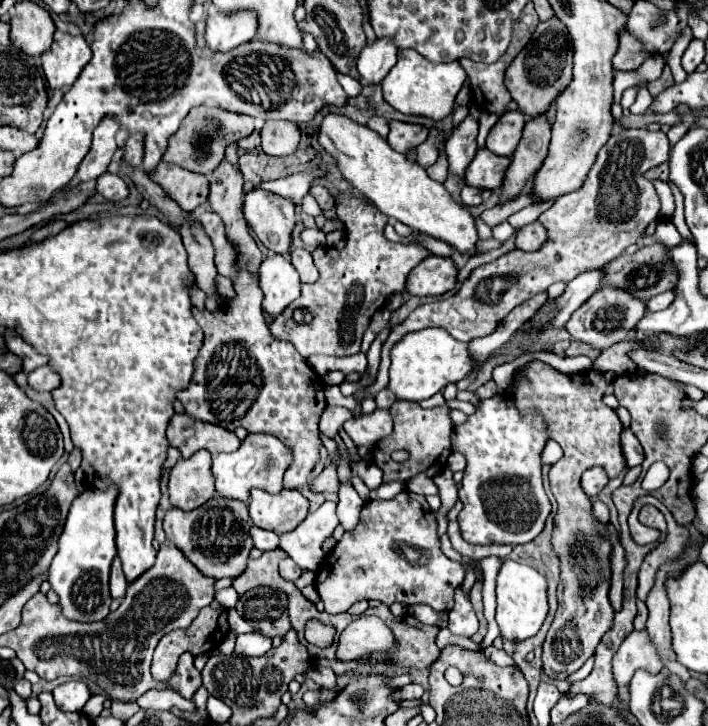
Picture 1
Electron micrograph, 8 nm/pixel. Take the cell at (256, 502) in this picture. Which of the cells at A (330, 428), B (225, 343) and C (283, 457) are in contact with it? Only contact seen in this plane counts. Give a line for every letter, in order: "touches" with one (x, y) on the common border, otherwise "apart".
A: apart
B: touches (291, 488)
C: touches (264, 491)

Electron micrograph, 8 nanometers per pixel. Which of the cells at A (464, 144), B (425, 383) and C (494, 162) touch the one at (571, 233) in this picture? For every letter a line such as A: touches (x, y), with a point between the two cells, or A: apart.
A: apart
B: touches (413, 331)
C: apart

